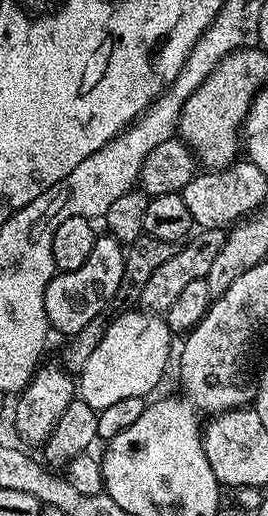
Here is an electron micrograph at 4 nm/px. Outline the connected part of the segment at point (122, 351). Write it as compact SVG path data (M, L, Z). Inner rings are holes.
M136 308L130 309L120 316L114 316L110 326L105 330L104 338L92 352L91 359L84 366L78 375L78 394L81 401L86 402L94 410L103 410L111 404L116 404L125 397L143 398L161 382L170 358L170 346L174 341L173 335L167 327L165 319L150 311L143 311Z

